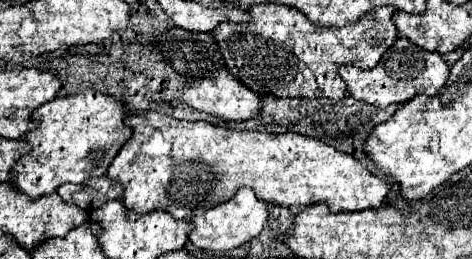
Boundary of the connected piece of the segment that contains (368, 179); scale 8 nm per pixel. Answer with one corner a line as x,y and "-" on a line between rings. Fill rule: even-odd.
148,112
142,118
132,116
130,120
134,120
134,134
112,160
106,176
124,186
122,204
140,216
154,210
166,210
174,218
190,220
196,210
212,208
214,204
228,200
228,196
234,196
234,192
242,186
252,188
256,196
268,204
290,208
308,206
312,202
326,202
334,212
360,212
368,208
380,208
390,194
390,184
384,178
372,174
354,156
344,154
310,136
294,132
238,132
208,122
172,120
158,112

